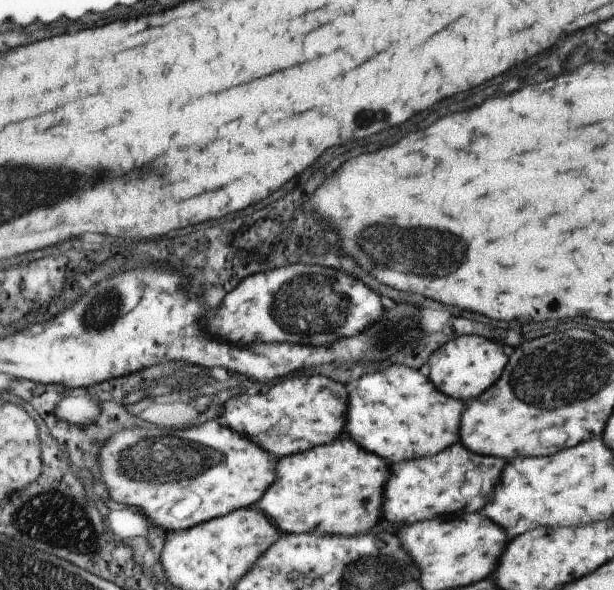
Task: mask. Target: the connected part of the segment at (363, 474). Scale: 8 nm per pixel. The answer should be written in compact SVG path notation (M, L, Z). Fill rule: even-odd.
M351 438L279 458L276 479L256 506L282 533L365 534L379 522L379 502L391 472L383 458L357 446Z

